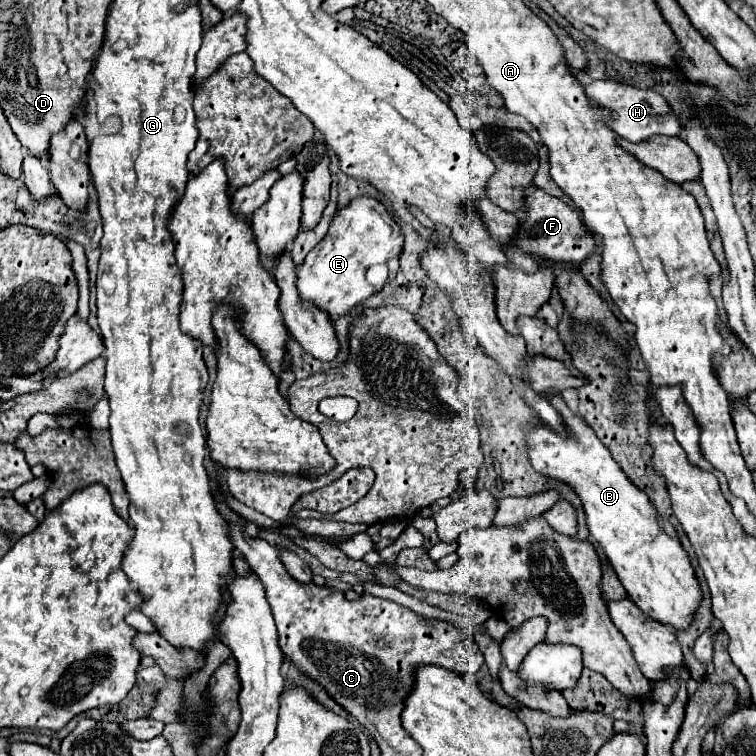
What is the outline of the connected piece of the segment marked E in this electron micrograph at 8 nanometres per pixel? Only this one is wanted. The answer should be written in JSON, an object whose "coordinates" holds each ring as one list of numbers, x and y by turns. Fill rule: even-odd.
{"coordinates":[[355,197,347,207,335,213,325,239,305,257,305,263,297,269,297,289,303,299,315,303,321,311,331,317,349,313,359,301,371,297,390,283,399,269,399,255,403,251,403,231,393,221,383,203,373,197]]}

